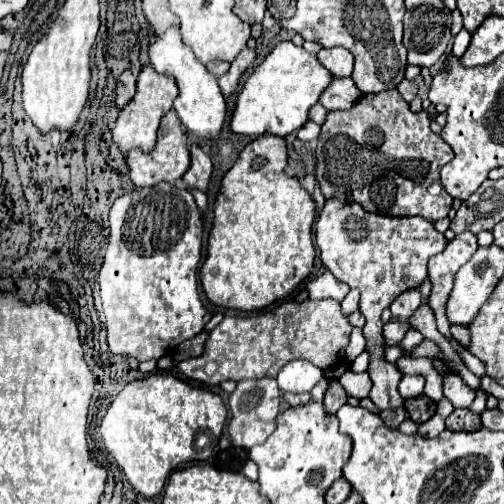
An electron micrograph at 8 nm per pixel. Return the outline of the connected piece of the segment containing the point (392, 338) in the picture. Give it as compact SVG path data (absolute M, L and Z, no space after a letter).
M390 320L388 324L384 324L384 338L388 346L398 346L408 330L408 322L398 322L398 320Z

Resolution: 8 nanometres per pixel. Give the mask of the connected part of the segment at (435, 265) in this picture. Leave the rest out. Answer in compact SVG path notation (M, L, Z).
M464 232L464 234L458 234L452 242L448 242L448 248L432 256L432 260L428 262L428 278L432 282L432 294L428 298L428 306L434 310L440 324L440 332L448 340L452 338L452 334L450 334L450 322L446 318L444 304L452 292L454 274L458 272L460 266L464 266L470 260L470 256L476 250L478 250L476 234Z

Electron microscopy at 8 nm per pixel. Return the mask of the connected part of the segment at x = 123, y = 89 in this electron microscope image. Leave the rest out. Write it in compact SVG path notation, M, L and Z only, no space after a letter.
M126 70L126 72L122 72L122 76L118 78L116 104L118 104L120 108L126 106L126 104L132 100L134 94L136 94L136 76L134 76L130 70Z

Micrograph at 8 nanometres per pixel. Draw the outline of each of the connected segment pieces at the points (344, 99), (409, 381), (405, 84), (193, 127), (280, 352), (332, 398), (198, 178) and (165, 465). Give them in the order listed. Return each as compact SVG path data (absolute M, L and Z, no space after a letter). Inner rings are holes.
M336 78L330 86L328 92L324 92L320 104L326 110L340 110L340 108L350 108L362 98L362 92L356 88L352 78Z
M416 374L416 376L402 376L398 390L400 390L402 398L416 398L416 396L422 394L424 382L426 382L426 380L424 380L424 376L420 376L420 374Z
M402 80L402 82L398 84L398 92L402 94L402 98L404 98L406 102L412 102L412 100L416 98L416 94L418 94L418 86L416 86L414 80Z
M170 28L160 38L150 34L148 52L150 52L150 62L152 62L154 70L162 72L166 76L172 76L178 84L180 94L174 100L174 110L176 110L178 118L182 120L182 124L186 126L186 130L204 140L218 138L222 132L224 120L226 120L226 100L218 88L216 76L210 74L206 70L206 66L196 60L194 52L182 42L178 28Z
M306 300L302 304L298 302L280 302L268 310L262 310L262 312L256 312L256 314L248 314L248 316L224 316L224 320L210 332L210 338L204 346L204 354L198 356L198 358L188 358L188 360L182 360L178 362L178 368L192 380L200 380L200 382L206 382L206 384L220 384L224 380L246 380L246 378L264 378L264 376L276 376L280 372L280 368L286 364L286 362L292 362L292 360L298 360L298 358L304 358L308 362L312 362L314 366L322 368L322 370L334 370L336 366L340 366L344 362L344 352L346 352L346 346L348 346L348 340L350 340L350 332L352 332L352 324L348 324L348 320L344 318L342 310L340 310L340 302L336 300Z
M332 382L332 384L328 386L328 396L324 398L324 408L326 408L326 412L328 412L328 414L336 414L338 408L346 404L346 396L348 396L348 394L344 392L344 388L342 388L338 382Z
M192 146L190 152L192 152L192 164L190 164L190 170L182 176L182 180L186 182L190 190L208 192L208 182L212 176L212 162L204 154L204 150L198 146Z
M152 374L124 386L110 404L100 424L100 434L106 450L114 456L134 490L152 498L160 494L172 470L188 462L202 462L212 454L226 416L228 412L220 394L190 386L172 374ZM200 432L210 434L204 446L196 444Z

